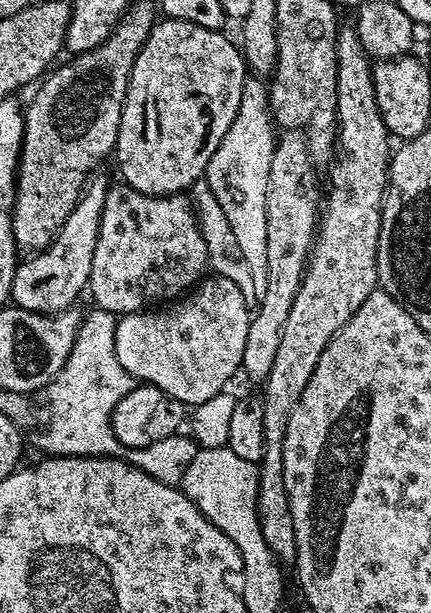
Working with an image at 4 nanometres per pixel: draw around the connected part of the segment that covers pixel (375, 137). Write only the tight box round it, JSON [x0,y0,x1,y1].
[256,26,390,565]

